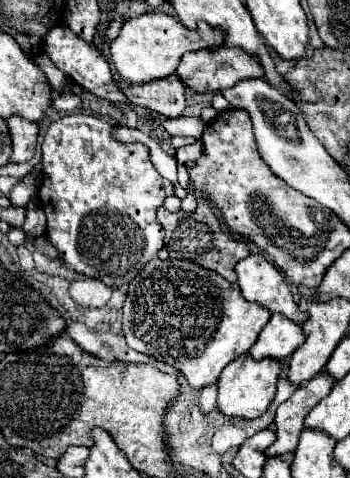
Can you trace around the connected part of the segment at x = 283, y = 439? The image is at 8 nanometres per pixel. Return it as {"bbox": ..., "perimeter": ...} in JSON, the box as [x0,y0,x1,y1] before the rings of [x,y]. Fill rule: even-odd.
{"bbox":[265,374,333,456],"perimeter":[[[317,374],[309,382],[301,384],[289,400],[285,400],[275,414],[273,428],[277,440],[265,450],[265,456],[281,456],[297,448],[299,434],[303,430],[303,418],[313,406],[317,406],[333,388],[333,378],[327,374]]]}

